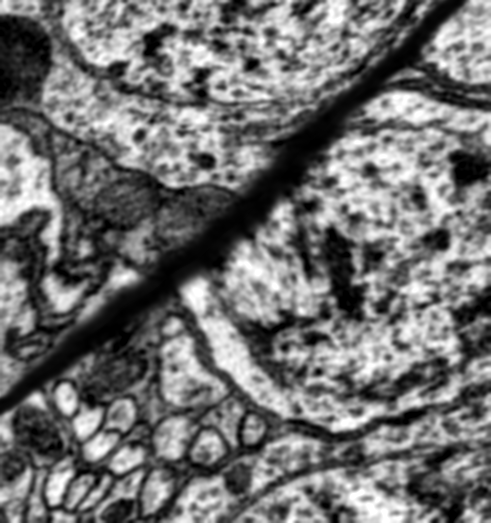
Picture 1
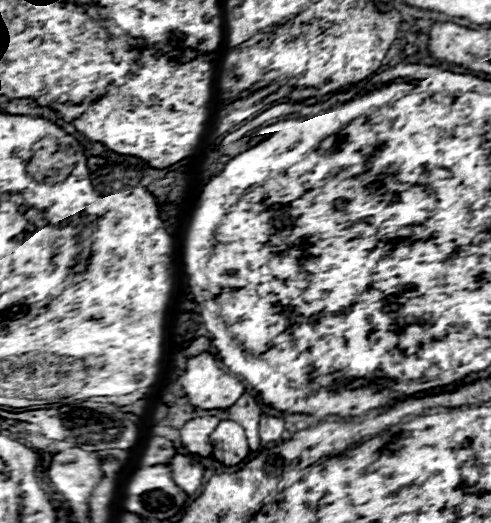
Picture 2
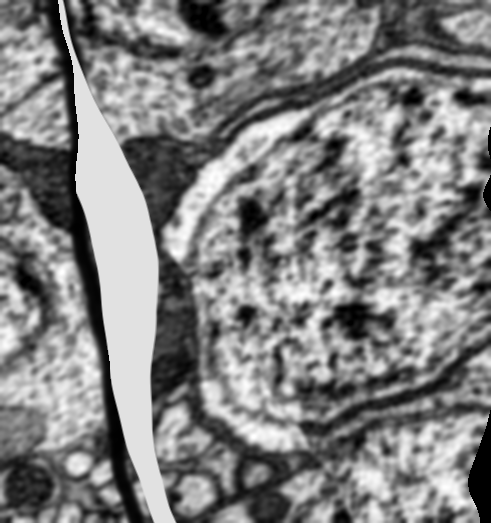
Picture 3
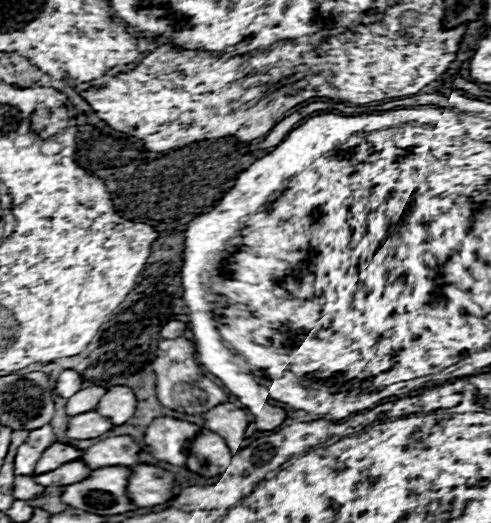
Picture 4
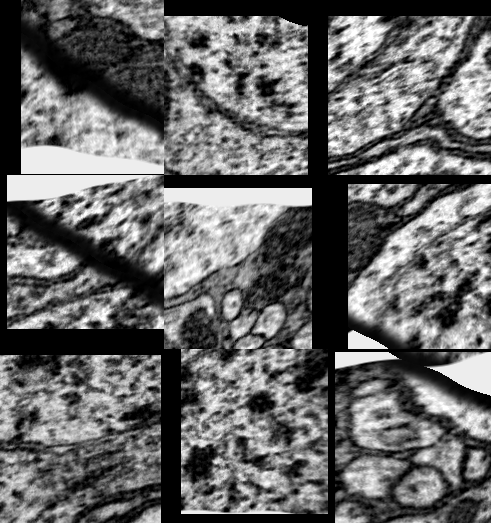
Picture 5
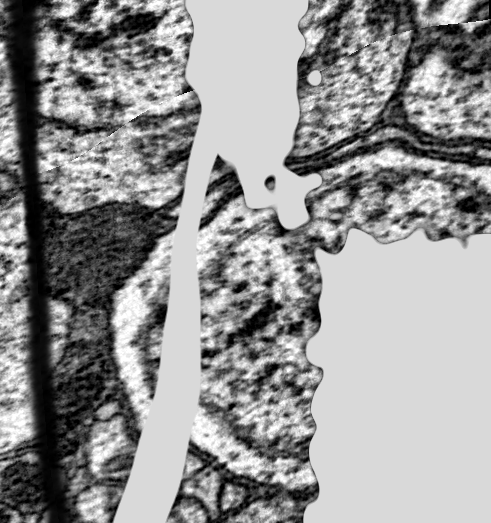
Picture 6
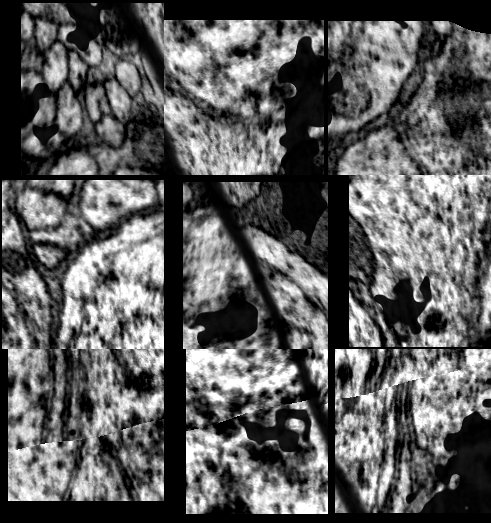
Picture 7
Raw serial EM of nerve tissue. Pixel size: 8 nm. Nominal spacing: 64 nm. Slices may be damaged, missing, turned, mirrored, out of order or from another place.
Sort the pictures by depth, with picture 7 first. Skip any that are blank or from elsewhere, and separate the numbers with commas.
7, 3, 2, 4, 6, 5, 1

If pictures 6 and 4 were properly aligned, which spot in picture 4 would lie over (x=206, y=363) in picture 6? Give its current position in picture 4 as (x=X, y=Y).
(x=237, y=298)

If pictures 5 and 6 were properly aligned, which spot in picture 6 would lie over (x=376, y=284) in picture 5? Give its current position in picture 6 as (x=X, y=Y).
(x=150, y=288)

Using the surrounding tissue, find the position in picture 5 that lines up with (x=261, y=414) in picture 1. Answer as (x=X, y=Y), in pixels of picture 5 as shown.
(x=486, y=446)

